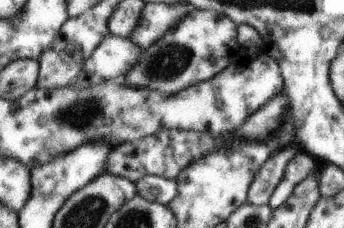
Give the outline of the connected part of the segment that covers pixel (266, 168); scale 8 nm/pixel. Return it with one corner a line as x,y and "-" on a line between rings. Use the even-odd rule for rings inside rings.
286,148
286,150
273,152
270,158
262,164
260,170
256,173
256,178
250,184
247,202
256,204
256,206
267,204
274,194
274,190
276,190
276,185
280,184
282,176
284,176
284,168
286,168
288,160
301,150
302,148
296,148
296,150

